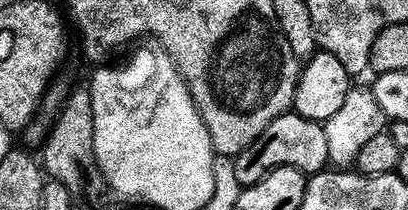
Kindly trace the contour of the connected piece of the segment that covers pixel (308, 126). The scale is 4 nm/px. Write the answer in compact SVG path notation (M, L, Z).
M288 111L267 124L265 131L261 131L261 135L257 135L249 147L245 147L233 158L231 166L237 183L240 187L246 187L260 181L272 169L281 167L293 167L304 175L324 172L329 165L328 157L329 145L322 124L313 119L305 119L297 112Z

